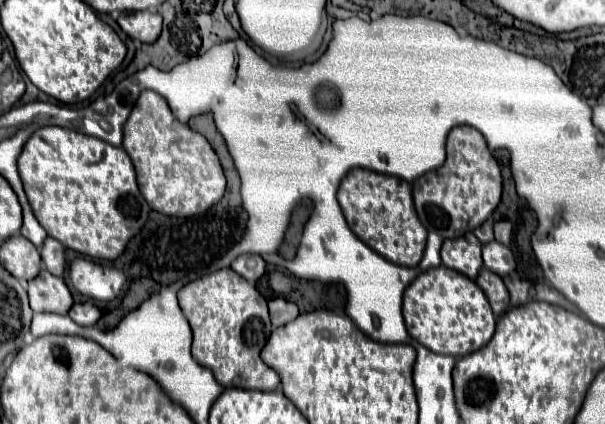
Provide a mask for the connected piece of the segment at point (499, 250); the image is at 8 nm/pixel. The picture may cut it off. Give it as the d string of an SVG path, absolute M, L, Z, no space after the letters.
M489 242L483 246L483 262L485 262L485 268L489 268L499 276L507 276L517 266L511 248L499 242Z

